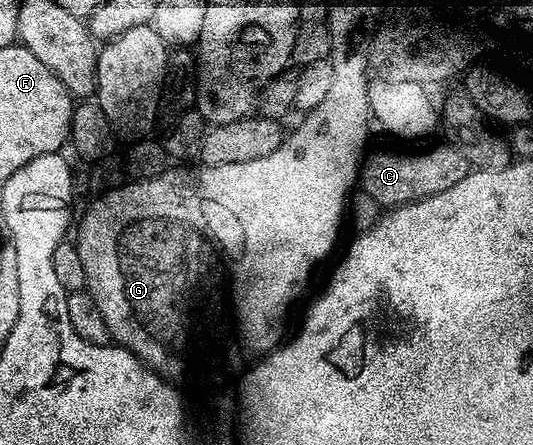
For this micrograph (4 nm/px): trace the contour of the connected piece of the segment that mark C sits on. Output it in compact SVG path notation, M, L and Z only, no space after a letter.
M447 144L439 145L433 150L420 150L417 154L407 154L404 150L376 150L373 154L371 151L363 159L358 175L363 193L374 196L380 207L391 208L426 200L426 196L454 188L458 180L466 180L470 172L468 161L462 152L458 152L458 148Z

